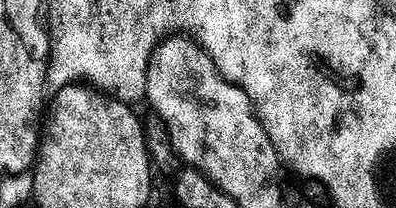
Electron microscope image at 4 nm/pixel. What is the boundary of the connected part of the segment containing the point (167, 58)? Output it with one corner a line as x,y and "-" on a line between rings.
169,37
162,42
161,46
154,51
149,59
149,72
147,73
147,89
145,91
157,91
157,89
165,89
165,116
160,120
163,127
169,130
169,139
173,142
175,150
181,154
181,163
188,165
191,161
199,161
199,153
201,153
201,139
207,133
207,127
201,119
193,119
193,115
187,115
187,111
191,111
191,105
183,105
183,101
177,97
177,85
181,85
181,77
185,75
185,71
193,71
193,75
201,77
205,81
205,91
219,91
223,95
223,117
225,117
225,109
233,111
233,107
247,107
247,93
241,88
236,87
234,83
228,81
221,76
220,69
215,65
213,60
204,47
200,43
189,37

